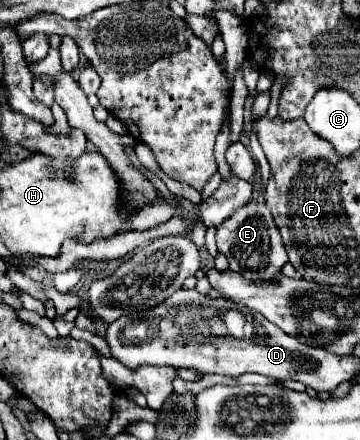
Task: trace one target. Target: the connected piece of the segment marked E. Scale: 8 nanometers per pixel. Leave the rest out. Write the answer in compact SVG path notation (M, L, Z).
M250 200L242 208L238 208L228 220L224 220L218 226L216 242L218 242L218 252L228 258L230 270L242 274L248 280L260 280L260 282L278 280L282 266L288 262L286 248L282 244L282 238L274 224L272 214L268 212L266 206L262 206L254 200Z

